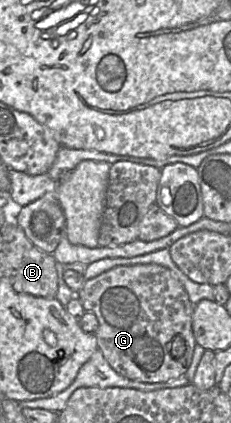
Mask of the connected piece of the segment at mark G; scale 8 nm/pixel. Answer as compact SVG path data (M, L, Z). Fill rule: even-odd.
M157 264L117 266L101 275L86 280L83 288L75 293L86 312L95 314L98 328L94 335L98 349L108 364L123 377L143 383L172 381L185 376L193 358L196 340L192 330L194 305L177 277L166 267ZM176 335L186 341L186 352L181 358L174 358L170 345Z

